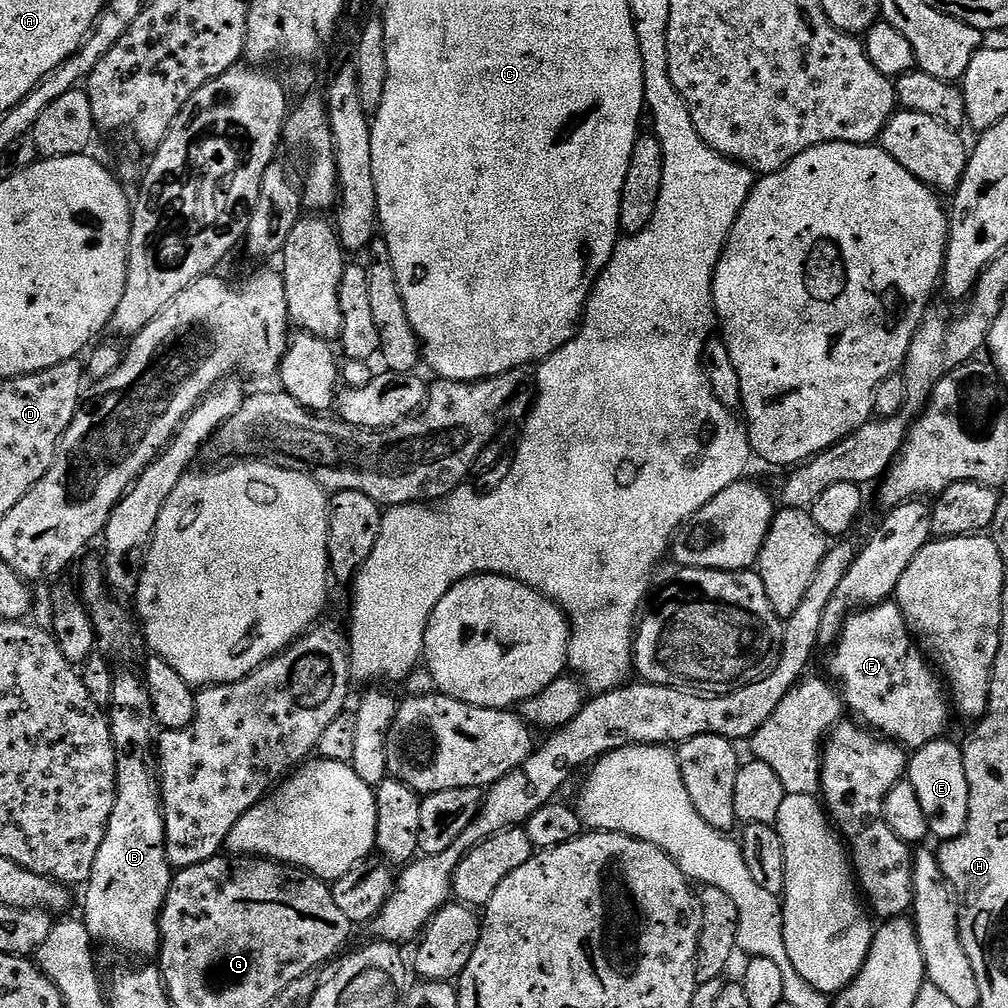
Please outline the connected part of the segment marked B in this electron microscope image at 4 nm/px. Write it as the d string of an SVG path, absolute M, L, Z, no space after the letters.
M120 672L114 682L114 694L112 695L112 707L110 709L110 723L112 725L112 737L114 738L114 750L116 751L116 801L114 802L114 814L110 814L110 822L106 826L106 838L98 850L98 858L94 858L94 870L90 874L84 892L84 913L82 919L90 930L93 941L105 940L112 948L125 952L128 956L152 956L155 957L160 951L160 912L164 908L166 896L172 885L174 869L168 861L168 855L164 849L164 809L160 798L160 777L158 775L158 752L154 747L154 732L157 727L156 717L152 715L152 703L148 686L139 675L132 672Z

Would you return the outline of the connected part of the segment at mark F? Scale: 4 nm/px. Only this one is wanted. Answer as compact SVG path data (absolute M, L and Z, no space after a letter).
M895 602L874 604L851 613L845 620L844 628L831 652L827 675L838 685L847 711L853 712L857 716L853 717L861 725L899 744L905 750L926 746L930 742L941 739L947 733L944 731L948 728L950 700L946 695L945 685L937 669L924 655L924 649L920 647L916 637L908 628L899 604Z

